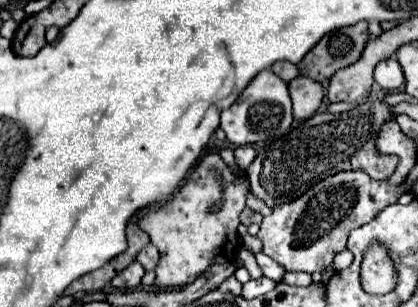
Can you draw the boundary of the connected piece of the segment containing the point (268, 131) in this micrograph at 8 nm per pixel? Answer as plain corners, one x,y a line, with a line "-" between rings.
264,69
258,73
252,83
244,89
244,93
238,97
238,101
222,111
222,129
226,131
226,137
234,145
254,145
258,141
276,139
288,133
292,125
292,101
288,95
288,83
280,79
274,71

